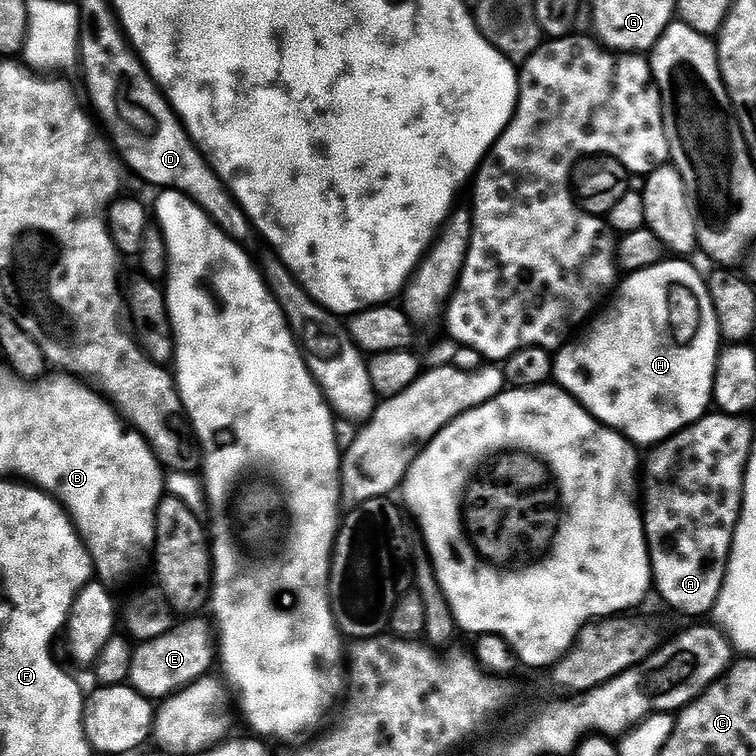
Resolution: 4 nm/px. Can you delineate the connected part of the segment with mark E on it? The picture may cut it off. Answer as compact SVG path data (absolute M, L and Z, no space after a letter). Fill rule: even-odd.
M200 618L187 619L190 621L186 624L181 623L166 634L135 645L134 662L130 666L130 674L128 675L128 684L134 691L153 702L163 702L168 697L173 696L175 692L180 692L183 688L189 688L191 684L195 684L197 680L205 679L211 673L208 671L211 670L212 664L214 668L214 661L218 656L218 648L214 643L214 628L209 621L207 624L204 620L196 619Z

